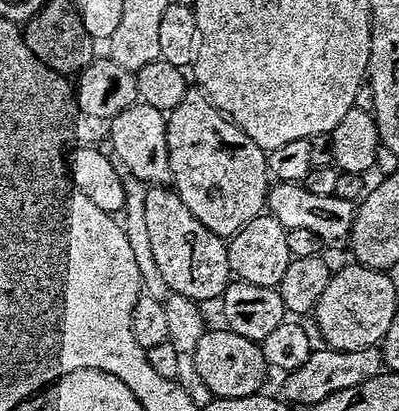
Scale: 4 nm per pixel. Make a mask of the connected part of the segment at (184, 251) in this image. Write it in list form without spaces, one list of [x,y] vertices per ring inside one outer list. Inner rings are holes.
[[[149,186],[144,216],[147,219],[156,267],[160,269],[160,274],[172,293],[187,297],[198,304],[212,298],[220,298],[231,281],[226,239],[204,226],[172,188]]]

